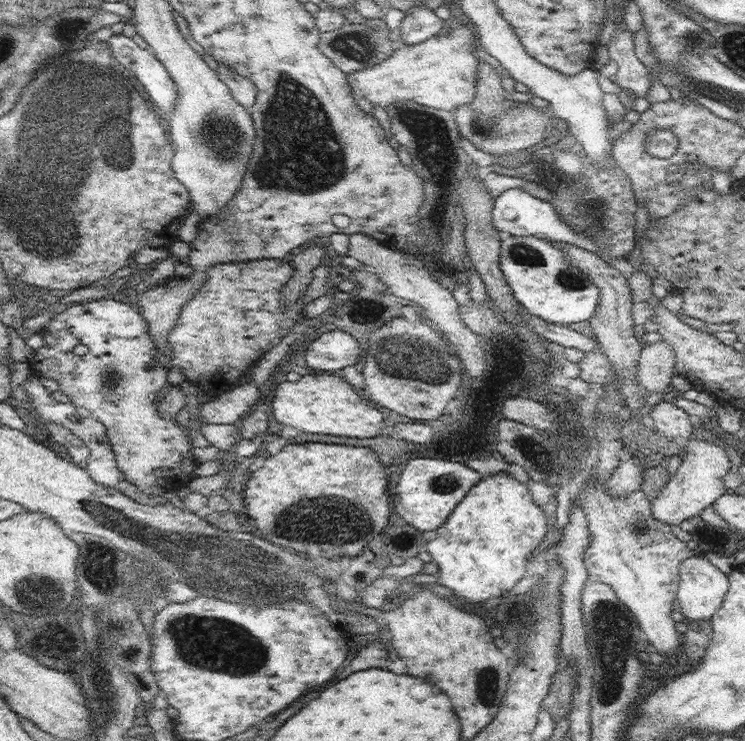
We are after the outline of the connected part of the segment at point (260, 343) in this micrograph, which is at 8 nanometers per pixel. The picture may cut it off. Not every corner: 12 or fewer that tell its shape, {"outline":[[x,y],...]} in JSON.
{"outline":[[290,258],[216,263],[171,366],[214,399],[304,318]]}

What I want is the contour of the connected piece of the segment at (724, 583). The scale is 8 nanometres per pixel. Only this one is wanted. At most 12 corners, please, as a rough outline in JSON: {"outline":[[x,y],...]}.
{"outline":[[699,552],[679,566],[685,620],[711,621],[728,575]]}

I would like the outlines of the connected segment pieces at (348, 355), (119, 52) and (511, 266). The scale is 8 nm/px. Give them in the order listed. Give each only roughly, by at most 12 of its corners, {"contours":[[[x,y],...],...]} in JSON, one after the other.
{"contours":[[[326,332],[304,346],[304,366],[330,372],[363,351],[346,332]],[[113,35],[115,60],[168,117],[178,91],[153,50]],[[503,235],[499,265],[520,306],[563,326],[600,293],[551,240]]]}

